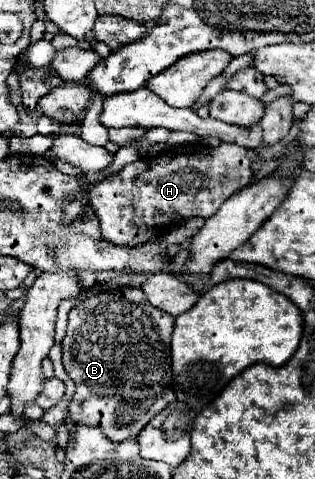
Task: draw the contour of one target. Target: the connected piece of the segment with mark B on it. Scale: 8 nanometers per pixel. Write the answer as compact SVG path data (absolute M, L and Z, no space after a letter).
M121 287L91 297L69 311L67 335L63 339L63 367L75 381L75 395L69 405L69 417L75 425L97 427L111 441L135 439L141 429L167 405L175 403L171 369L171 333L175 319L153 307L147 295L135 287Z

